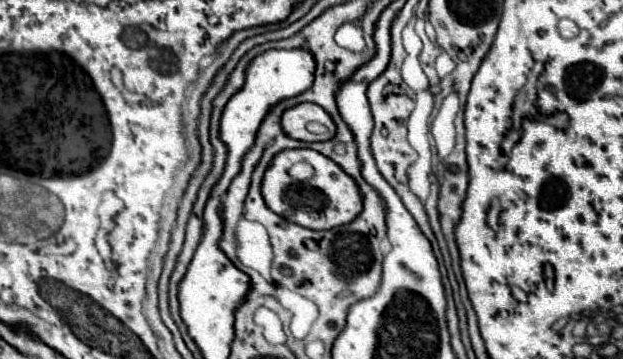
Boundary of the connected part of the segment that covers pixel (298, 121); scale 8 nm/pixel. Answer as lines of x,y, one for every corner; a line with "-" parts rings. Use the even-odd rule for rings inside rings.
299,103
285,109
281,115
281,129
287,137
299,141
327,141
335,135
335,123
315,103

